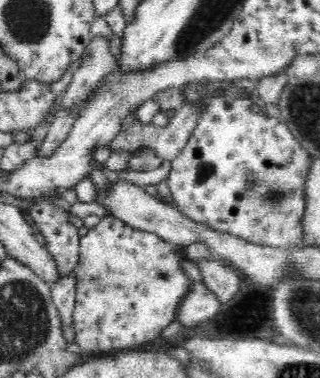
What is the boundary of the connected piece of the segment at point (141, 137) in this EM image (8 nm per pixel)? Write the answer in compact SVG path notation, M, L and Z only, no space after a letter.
M181 87L180 89L163 89L159 93L153 95L153 99L157 101L160 105L160 109L173 109L174 114L170 122L164 126L155 126L153 122L148 124L142 123L138 118L133 121L127 129L121 130L115 139L111 140L108 145L112 151L128 151L129 153L134 153L135 150L141 149L143 147L153 148L157 157L163 159L168 159L173 161L179 152L185 147L187 140L191 135L193 135L193 129L199 121L199 115L201 115L201 109L203 109L203 104L197 102L196 104L189 104L189 102L183 101L181 97Z

